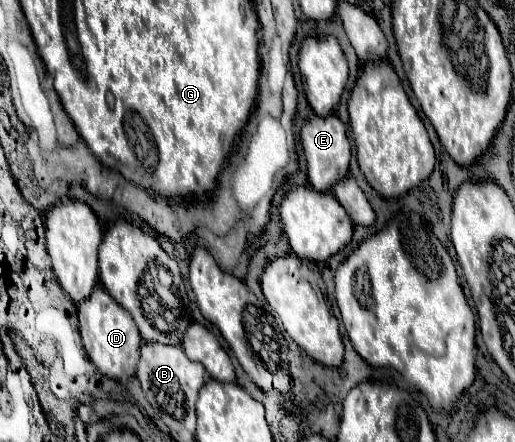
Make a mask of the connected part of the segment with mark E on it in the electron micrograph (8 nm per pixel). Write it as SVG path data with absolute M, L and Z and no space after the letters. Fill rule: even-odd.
M329 114L327 118L315 116L315 118L307 120L301 130L301 146L303 146L305 158L307 158L309 184L317 192L329 192L333 188L333 184L337 184L337 180L343 180L347 176L349 158L351 158L351 144L347 140L343 122L335 114Z

